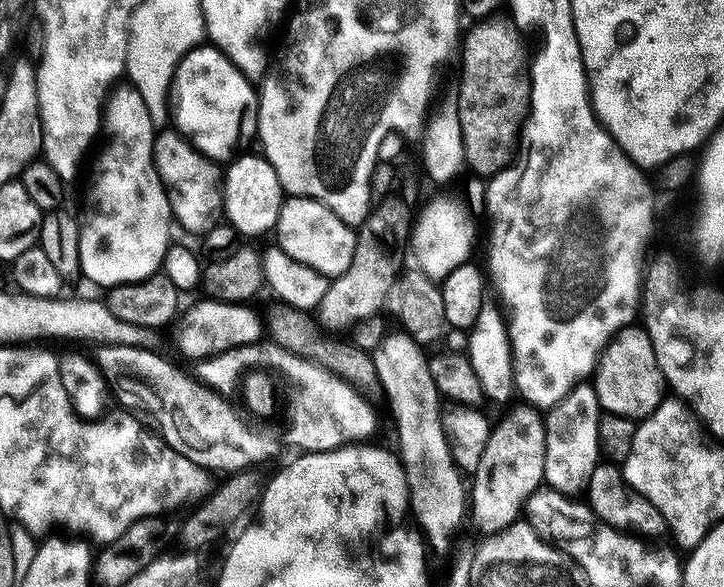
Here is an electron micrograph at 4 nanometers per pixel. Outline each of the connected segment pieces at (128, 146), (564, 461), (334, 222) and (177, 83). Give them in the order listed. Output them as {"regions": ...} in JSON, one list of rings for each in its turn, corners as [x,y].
{"regions":[[[[125,86],[111,95],[106,110],[106,132],[109,132],[108,145],[104,148],[104,153],[100,156],[100,161],[96,164],[96,177],[92,180],[92,189],[88,192],[88,205],[84,208],[84,220],[80,224],[80,270],[83,279],[88,279],[92,284],[101,284],[104,290],[115,288],[118,284],[133,284],[139,280],[145,280],[147,276],[157,275],[161,271],[164,256],[167,254],[170,241],[173,239],[172,228],[174,229],[174,221],[172,218],[172,207],[168,201],[168,195],[164,189],[164,184],[160,180],[158,170],[154,166],[154,142],[158,129],[152,125],[150,114],[145,108],[145,103],[141,100],[136,88]]],[[[579,382],[544,416],[544,484],[555,492],[576,494],[601,459],[598,422],[602,409],[591,383]]],[[[288,196],[278,214],[275,236],[275,243],[286,250],[290,258],[298,258],[298,262],[306,262],[306,266],[318,270],[323,276],[335,278],[352,264],[357,233],[353,225],[342,222],[342,218],[322,202],[309,196]]],[[[204,47],[191,48],[180,59],[180,65],[176,67],[170,93],[170,116],[174,121],[175,131],[179,132],[185,140],[189,140],[201,154],[217,162],[228,162],[237,155],[236,147],[239,146],[240,139],[244,136],[244,127],[248,127],[249,130],[255,129],[260,109],[258,92],[253,81],[247,80],[219,48]]]]}

